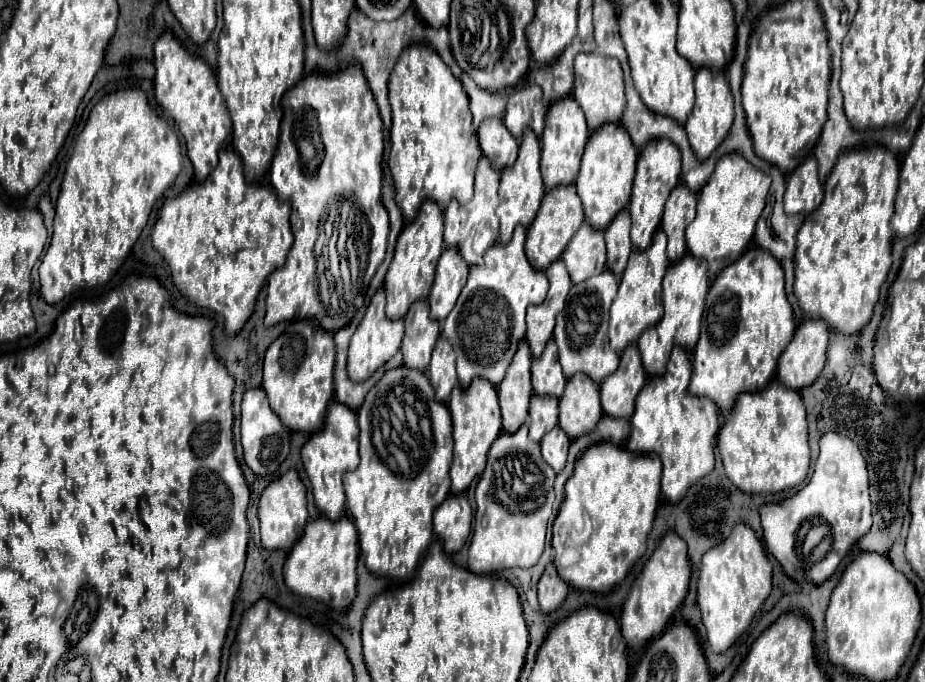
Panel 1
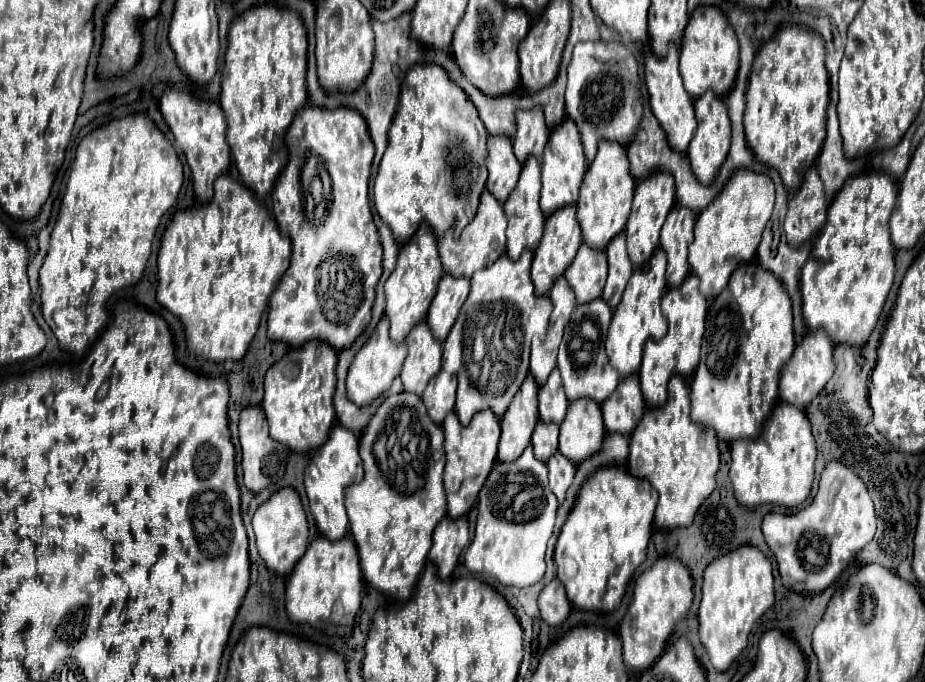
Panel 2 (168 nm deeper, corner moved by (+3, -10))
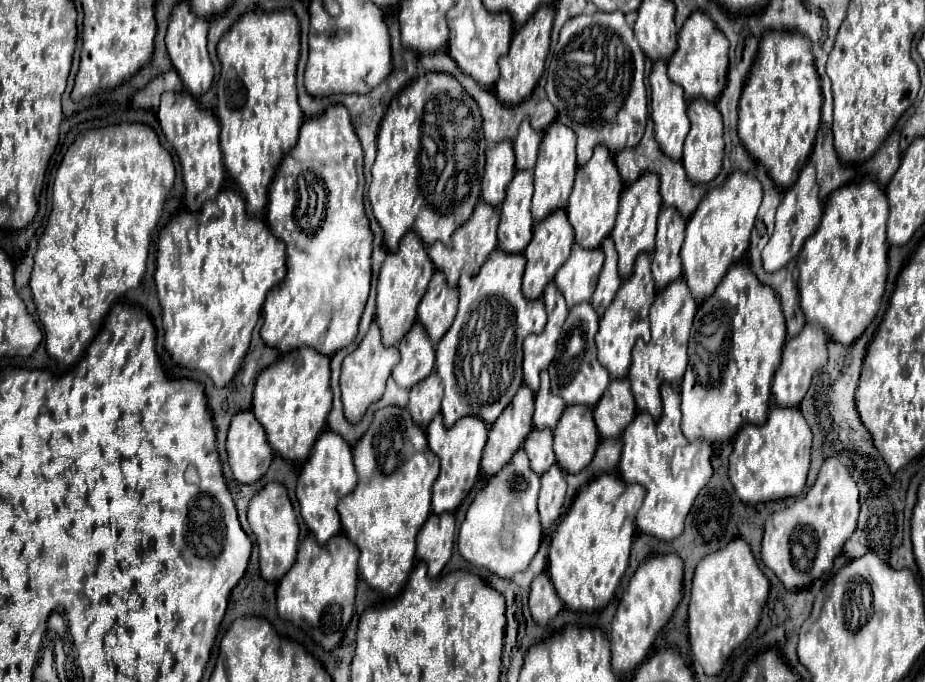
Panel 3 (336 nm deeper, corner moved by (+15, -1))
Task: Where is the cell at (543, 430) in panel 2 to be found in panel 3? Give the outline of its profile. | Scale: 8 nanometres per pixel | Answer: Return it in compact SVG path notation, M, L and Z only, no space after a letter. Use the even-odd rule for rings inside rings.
M534 428L524 444L524 450L528 454L532 472L536 472L538 476L548 472L550 464L556 464L554 450L552 450L552 430L548 428L546 430Z

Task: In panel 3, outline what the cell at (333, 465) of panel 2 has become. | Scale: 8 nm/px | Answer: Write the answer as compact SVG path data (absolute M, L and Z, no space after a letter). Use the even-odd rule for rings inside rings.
M332 430L322 432L308 462L304 464L298 476L298 486L296 486L302 518L320 544L328 544L328 540L336 536L336 532L340 532L336 504L354 488L356 488L356 472L354 472L354 462L352 462L352 448L342 436L336 436L336 432Z

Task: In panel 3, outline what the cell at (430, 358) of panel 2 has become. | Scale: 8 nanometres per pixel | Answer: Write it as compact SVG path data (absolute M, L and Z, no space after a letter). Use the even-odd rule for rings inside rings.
M416 322L400 342L400 364L394 368L392 378L402 388L412 388L424 380L434 368L434 344L428 340L424 326Z

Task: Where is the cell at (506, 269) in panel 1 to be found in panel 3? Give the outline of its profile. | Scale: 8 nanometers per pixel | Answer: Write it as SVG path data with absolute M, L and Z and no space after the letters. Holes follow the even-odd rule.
M494 250L482 270L474 276L464 272L458 284L460 306L452 328L436 344L436 372L442 378L446 392L442 400L442 418L446 428L454 426L460 416L476 416L486 424L494 424L504 408L512 402L512 396L524 384L522 378L522 342L528 334L540 334L548 322L544 302L530 302L522 296L522 274L524 274L524 254L508 254Z

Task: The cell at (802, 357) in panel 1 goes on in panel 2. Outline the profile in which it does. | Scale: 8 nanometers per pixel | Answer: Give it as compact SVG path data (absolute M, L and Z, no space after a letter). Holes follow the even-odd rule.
M816 331L812 335L806 335L804 341L794 349L794 355L790 357L788 365L784 365L780 373L780 399L796 405L798 409L804 409L828 383L828 379L834 373L834 361L832 361L832 341L824 335L824 331Z

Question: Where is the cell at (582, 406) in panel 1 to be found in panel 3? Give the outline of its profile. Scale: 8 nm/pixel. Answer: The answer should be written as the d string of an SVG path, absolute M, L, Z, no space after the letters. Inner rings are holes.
M568 406L554 432L556 464L572 474L584 470L592 462L598 442L600 436L592 420L592 408Z

